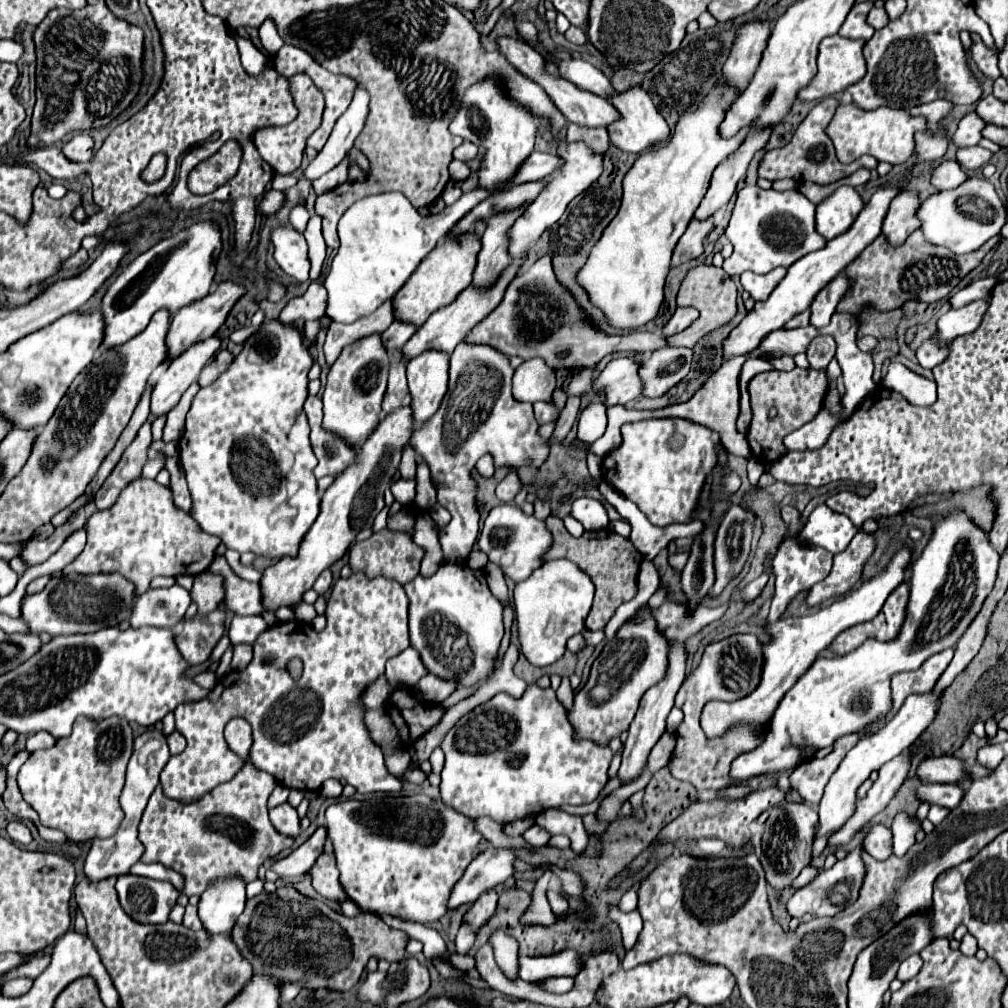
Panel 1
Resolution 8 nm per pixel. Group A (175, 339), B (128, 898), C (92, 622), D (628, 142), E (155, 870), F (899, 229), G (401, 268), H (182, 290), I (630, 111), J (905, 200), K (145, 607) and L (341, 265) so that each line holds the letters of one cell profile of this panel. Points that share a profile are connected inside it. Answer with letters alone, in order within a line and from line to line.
A
B
C
D I
E
F J
G L
H
K

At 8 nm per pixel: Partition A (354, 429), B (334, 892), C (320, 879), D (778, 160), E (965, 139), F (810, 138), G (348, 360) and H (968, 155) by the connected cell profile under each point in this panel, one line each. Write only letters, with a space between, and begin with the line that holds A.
A G
B C
D F
E
H

